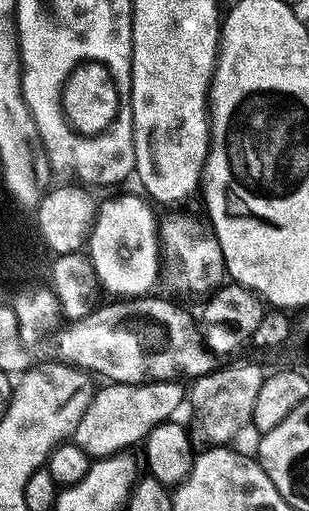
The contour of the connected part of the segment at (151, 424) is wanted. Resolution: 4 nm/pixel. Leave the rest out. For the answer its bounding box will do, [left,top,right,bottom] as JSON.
[72,379,188,458]

